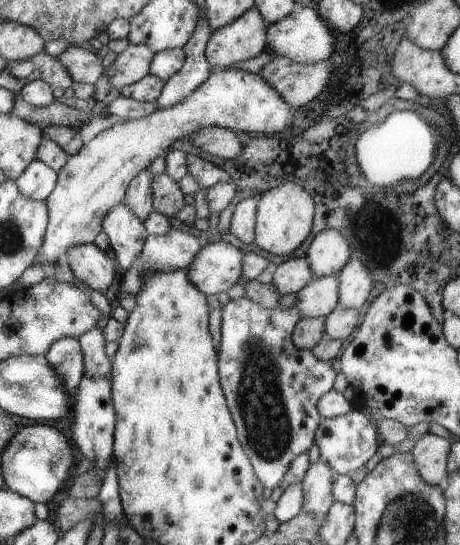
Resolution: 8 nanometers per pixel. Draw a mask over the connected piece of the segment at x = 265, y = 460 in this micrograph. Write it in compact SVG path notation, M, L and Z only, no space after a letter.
M247 297L231 299L223 306L221 341L217 352L221 388L243 450L251 461L255 476L265 488L284 486L292 461L307 453L316 442L315 436L323 420L317 404L333 388L333 380L337 376L329 361L315 358L311 351L299 350L292 341L292 334L300 320L300 312L295 307L269 309Z

